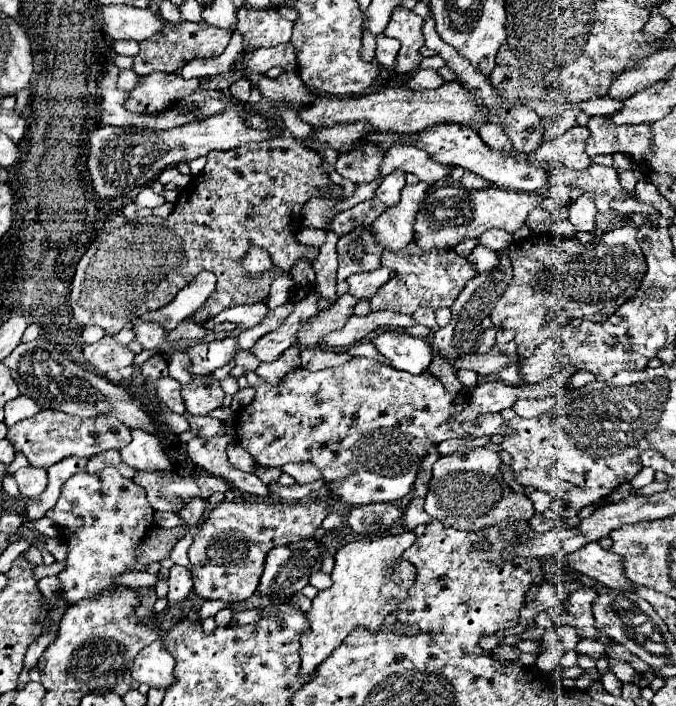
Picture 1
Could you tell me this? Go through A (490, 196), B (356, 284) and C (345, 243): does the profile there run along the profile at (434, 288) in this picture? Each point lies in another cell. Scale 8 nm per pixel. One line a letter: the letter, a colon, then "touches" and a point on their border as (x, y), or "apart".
A: touches (431, 248)
B: touches (386, 281)
C: touches (381, 256)

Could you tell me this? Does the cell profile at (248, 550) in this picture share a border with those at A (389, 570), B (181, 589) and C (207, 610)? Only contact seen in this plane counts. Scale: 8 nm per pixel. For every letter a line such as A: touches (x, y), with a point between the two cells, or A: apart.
A: apart
B: touches (192, 582)
C: touches (217, 599)

